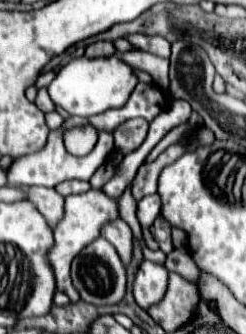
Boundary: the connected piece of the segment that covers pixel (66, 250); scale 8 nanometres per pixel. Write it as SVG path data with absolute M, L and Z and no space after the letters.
M90 189L86 193L78 193L78 195L68 195L66 197L66 213L64 213L64 219L58 223L58 227L54 229L54 239L56 239L56 245L54 249L48 253L48 259L52 263L52 269L54 269L54 275L56 275L56 285L58 285L58 291L64 291L70 301L78 301L80 295L78 291L74 289L72 285L72 279L70 279L70 263L72 259L86 247L90 245L94 239L100 237L100 231L106 223L118 219L120 213L118 213L118 199L114 197L108 197L106 193L102 193L100 189Z

